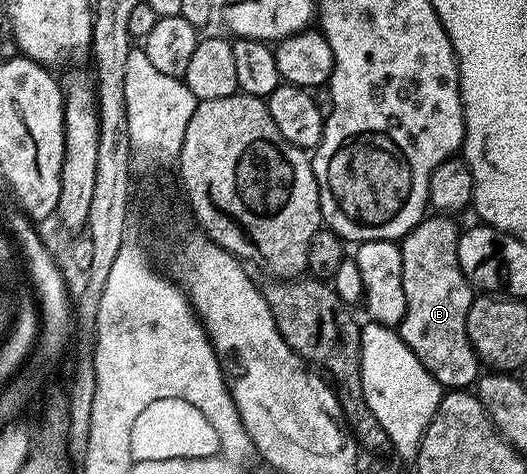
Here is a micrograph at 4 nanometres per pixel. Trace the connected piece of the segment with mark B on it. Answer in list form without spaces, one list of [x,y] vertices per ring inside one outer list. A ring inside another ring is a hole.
[[[433,214],[416,224],[400,241],[403,258],[405,316],[399,325],[401,340],[445,390],[476,385],[479,357],[467,338],[467,310],[475,292],[460,269],[456,219]]]

